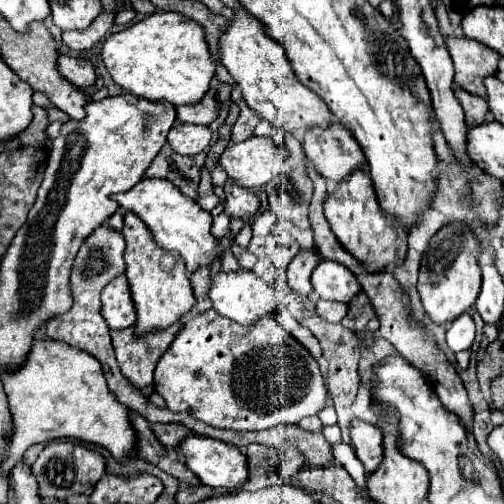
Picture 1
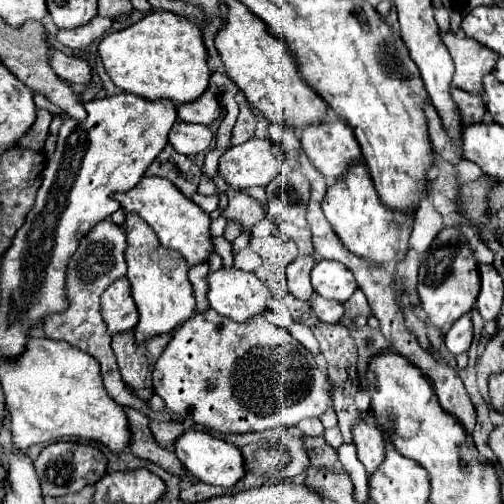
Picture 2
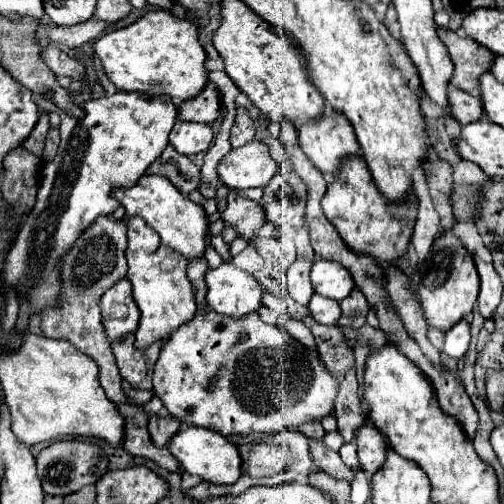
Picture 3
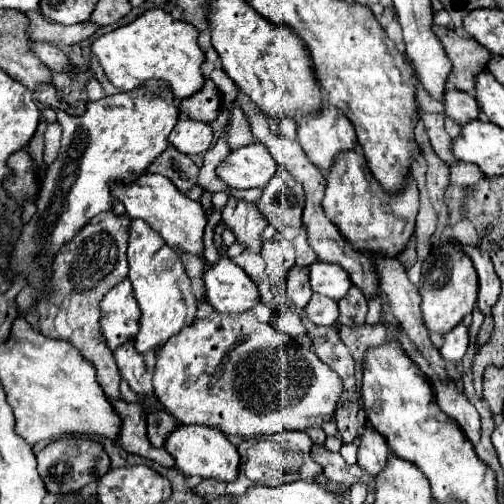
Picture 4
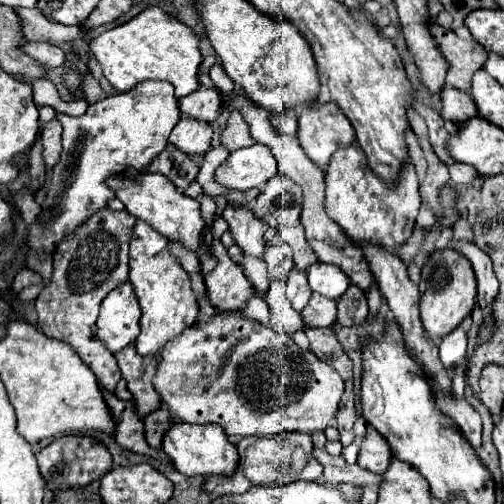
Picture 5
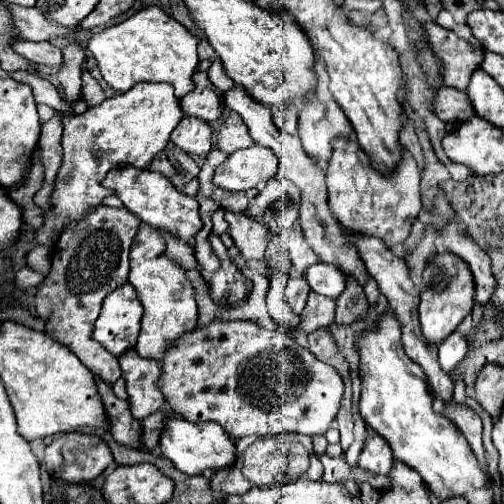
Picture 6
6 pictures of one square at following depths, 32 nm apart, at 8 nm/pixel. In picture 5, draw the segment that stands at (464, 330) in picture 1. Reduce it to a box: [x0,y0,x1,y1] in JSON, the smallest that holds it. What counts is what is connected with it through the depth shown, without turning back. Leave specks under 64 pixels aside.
[440,326,468,368]

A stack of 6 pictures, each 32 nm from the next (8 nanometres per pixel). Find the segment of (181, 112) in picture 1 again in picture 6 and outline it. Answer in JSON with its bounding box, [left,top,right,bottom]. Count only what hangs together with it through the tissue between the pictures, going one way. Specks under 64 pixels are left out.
[180,72,224,122]

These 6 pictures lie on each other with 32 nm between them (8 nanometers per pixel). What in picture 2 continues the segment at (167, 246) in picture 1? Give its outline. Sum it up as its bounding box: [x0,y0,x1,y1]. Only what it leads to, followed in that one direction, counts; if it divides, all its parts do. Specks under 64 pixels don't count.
[114,176,214,268]

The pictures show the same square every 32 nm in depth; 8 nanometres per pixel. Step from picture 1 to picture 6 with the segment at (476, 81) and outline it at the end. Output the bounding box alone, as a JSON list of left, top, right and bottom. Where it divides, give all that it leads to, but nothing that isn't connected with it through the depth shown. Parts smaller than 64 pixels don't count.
[424,22,484,90]

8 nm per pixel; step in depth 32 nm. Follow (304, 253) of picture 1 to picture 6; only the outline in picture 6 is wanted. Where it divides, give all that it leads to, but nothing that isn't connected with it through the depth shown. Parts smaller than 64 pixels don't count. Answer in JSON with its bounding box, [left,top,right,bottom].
[286,276,310,314]

